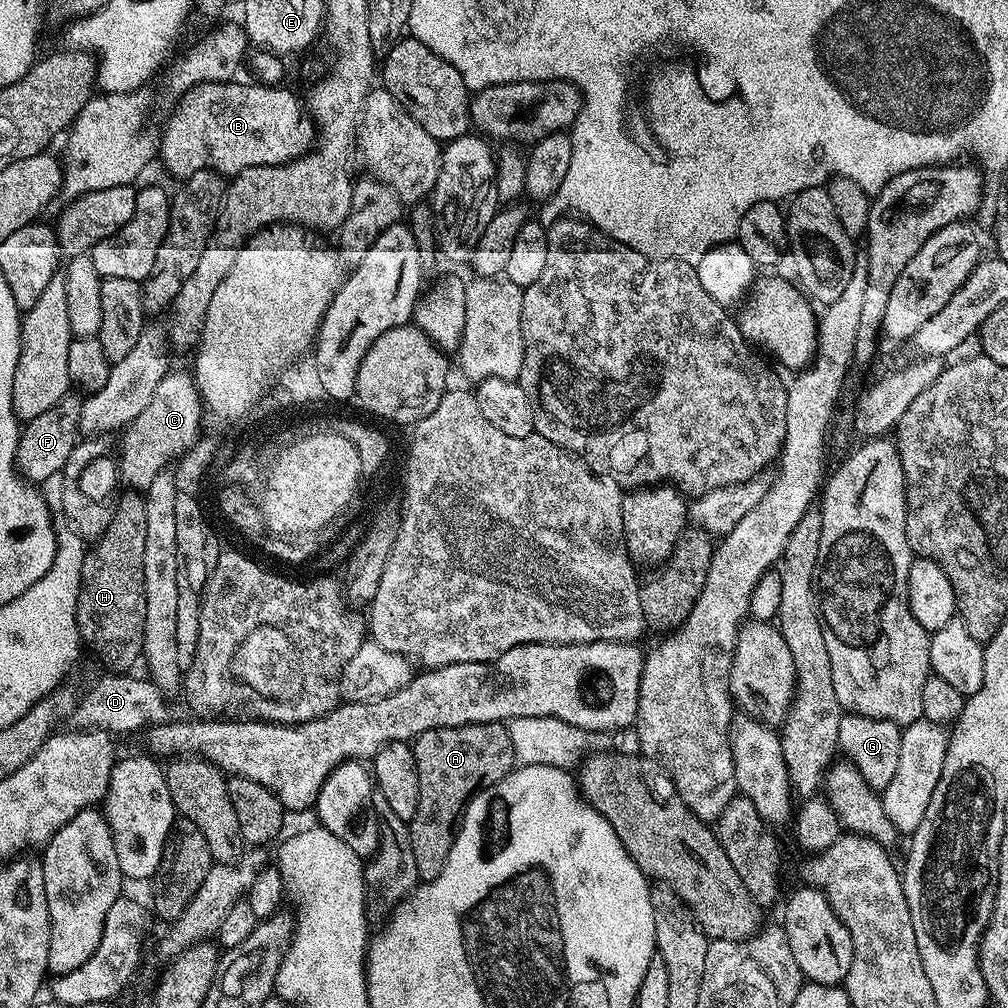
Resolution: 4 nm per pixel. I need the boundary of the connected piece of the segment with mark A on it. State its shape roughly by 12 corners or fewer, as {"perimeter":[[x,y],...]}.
{"perimeter":[[503,723],[411,741],[417,874],[442,874],[468,801],[518,761]]}

